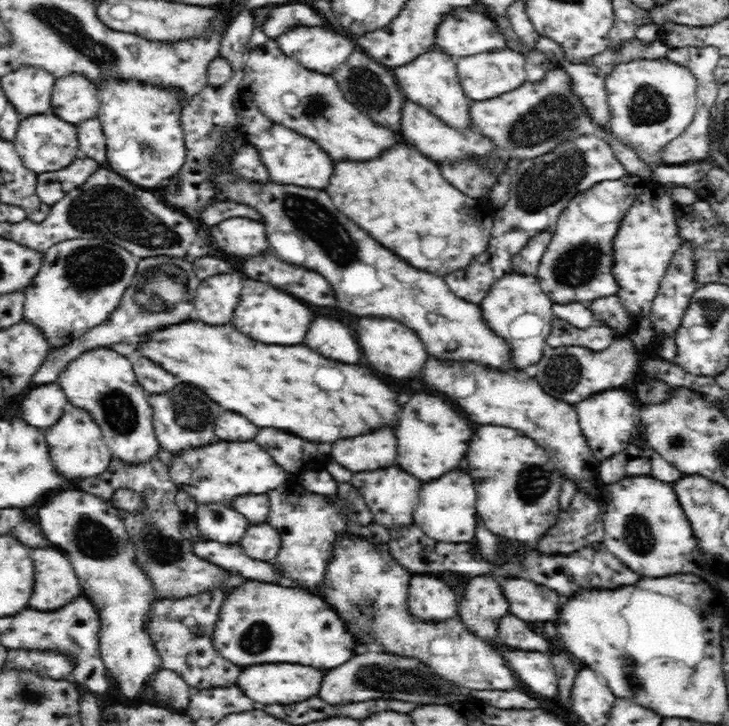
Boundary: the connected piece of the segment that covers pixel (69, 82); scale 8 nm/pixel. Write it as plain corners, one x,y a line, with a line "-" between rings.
69,72
57,78
52,94
54,115
78,124
97,116
99,92
96,83
84,73

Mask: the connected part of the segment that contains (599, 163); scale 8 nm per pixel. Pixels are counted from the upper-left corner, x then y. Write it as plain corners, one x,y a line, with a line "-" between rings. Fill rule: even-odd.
591,137
564,143
549,154
522,160
517,176
508,191
508,202
502,213
496,212
486,253
464,269
444,278
448,289
466,302
480,305
492,286
506,274
514,272
514,258
522,252
528,240
542,231
553,230
557,220
574,194
604,180
622,179
627,169
604,141

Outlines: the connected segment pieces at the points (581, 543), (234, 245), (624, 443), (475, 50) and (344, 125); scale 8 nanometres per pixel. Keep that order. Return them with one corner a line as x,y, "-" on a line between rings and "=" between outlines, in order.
577,492
566,510
560,513
558,524
540,544
541,556
568,556
582,548
604,541
604,519
599,505
=
243,216
225,218
224,222
218,222
212,228
212,236
222,248
238,256
256,254
268,248
266,228
260,222
=
604,390
600,394
586,397
575,403
580,418
580,427
588,437
592,453
602,460
613,454
622,452
628,445
636,442
634,434
638,434
637,403
634,397
625,390
=
468,6
454,7
444,14
443,19
435,26
433,46
434,50
454,59
505,48
504,39
496,30
493,20
482,10
=
274,38
254,45
248,51
244,72
243,90
254,94
254,103
260,112
270,120
320,142
322,150
328,152
334,162
374,162
402,144
400,130
376,122
372,115
352,106
344,98
338,81
308,70
286,56

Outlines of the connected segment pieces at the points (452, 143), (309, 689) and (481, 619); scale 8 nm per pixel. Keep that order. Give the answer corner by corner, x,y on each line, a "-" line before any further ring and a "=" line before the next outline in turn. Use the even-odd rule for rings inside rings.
406,99
404,106
402,106
399,128
402,130
404,138
408,140
408,144
422,152
426,157
438,162
438,164
442,160
484,155
492,146
492,141
486,135
480,132
461,133
457,130
452,130
444,124
441,118
432,114
432,111
410,99
=
256,664
256,666
248,666
244,670
244,674
240,674
238,684
260,704
266,702
280,702
280,704
288,704
288,702
300,702
304,698
310,698
316,694
318,686
320,686
320,678
322,672
316,668
308,668
308,666
300,666
300,664
=
476,576
468,586
468,596
460,604
464,621
479,636
494,640
494,618
510,613
510,599
492,576

